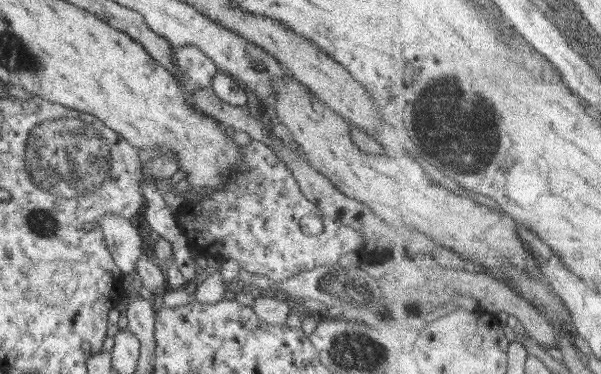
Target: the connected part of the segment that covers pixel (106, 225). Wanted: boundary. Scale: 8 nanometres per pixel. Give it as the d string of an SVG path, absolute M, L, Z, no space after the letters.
M106 214L100 218L100 229L104 233L108 251L124 275L134 271L138 258L144 254L143 243L136 227L130 220L118 214Z

